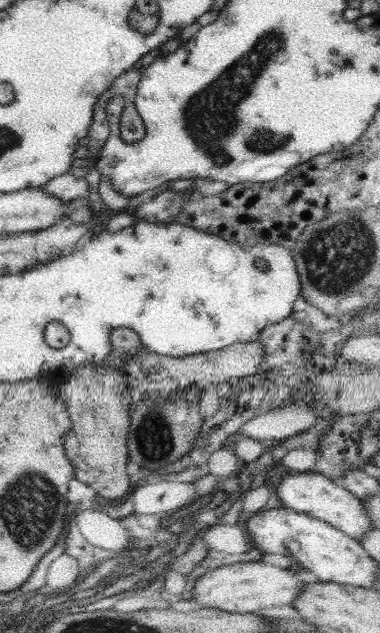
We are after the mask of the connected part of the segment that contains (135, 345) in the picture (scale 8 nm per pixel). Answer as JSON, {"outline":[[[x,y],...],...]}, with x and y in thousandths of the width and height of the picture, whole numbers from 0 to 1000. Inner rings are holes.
{"outline":[[[334,518],[295,521],[289,545],[289,558],[271,569],[271,575],[289,580],[313,580],[329,586],[347,629],[361,629],[361,622],[437,627],[503,608],[521,610],[534,616],[545,607],[568,608],[571,603],[597,602],[616,607],[634,596],[668,594],[682,588],[695,558],[692,543],[668,534],[655,540],[621,540],[621,543],[608,543],[576,553],[487,564],[397,559],[397,556],[374,551],[371,540],[366,540],[353,521],[334,521]]]}

